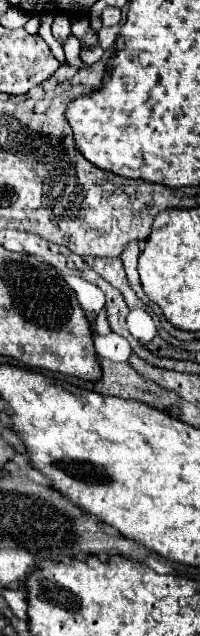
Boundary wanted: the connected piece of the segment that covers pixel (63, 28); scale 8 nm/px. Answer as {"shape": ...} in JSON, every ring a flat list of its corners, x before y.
{"shape":[[56,16,54,24,52,24,52,34,60,44,64,44,66,38,72,34,70,32,70,20,66,16]]}

